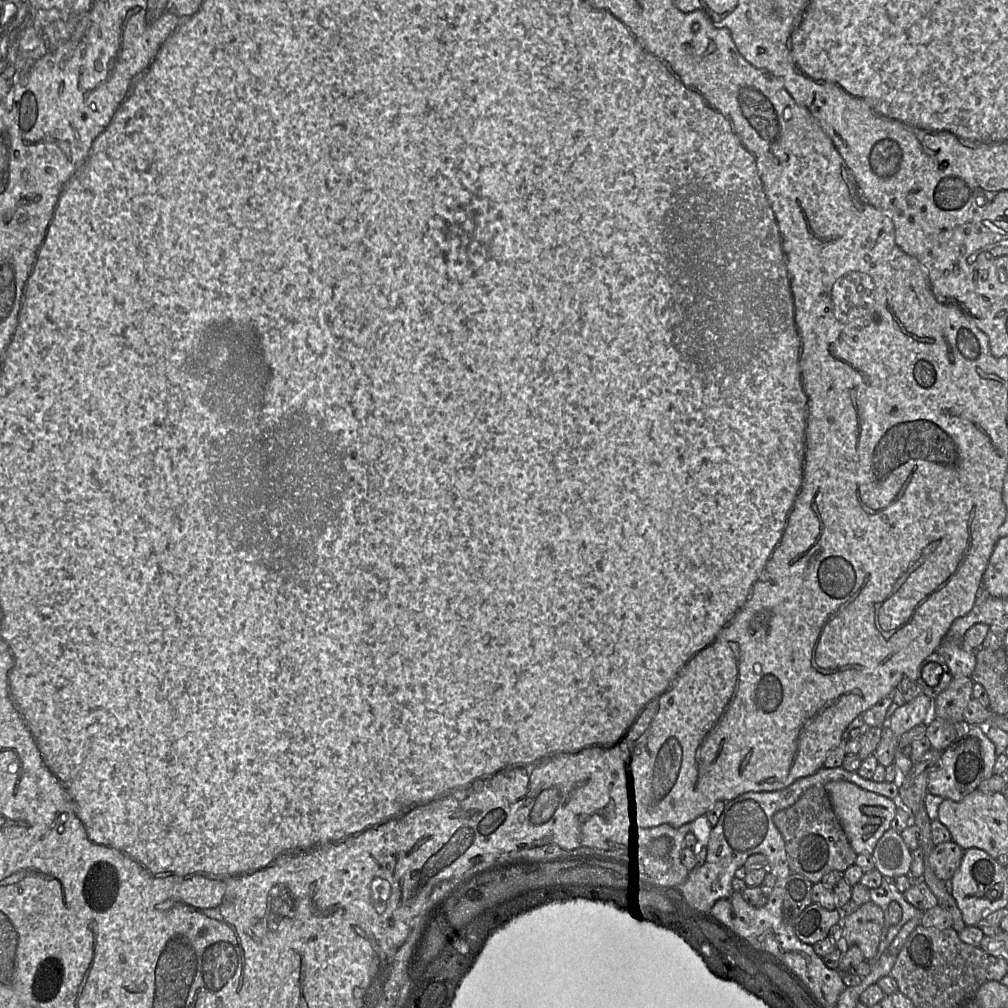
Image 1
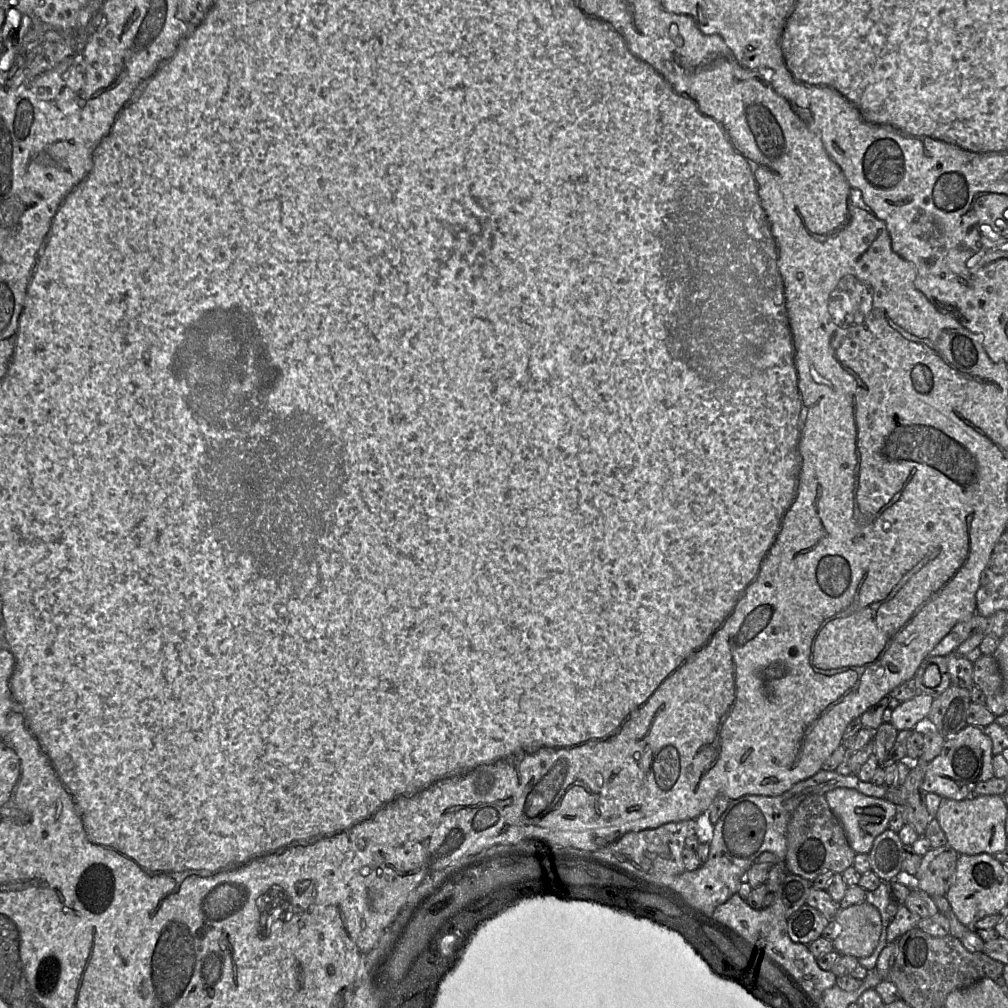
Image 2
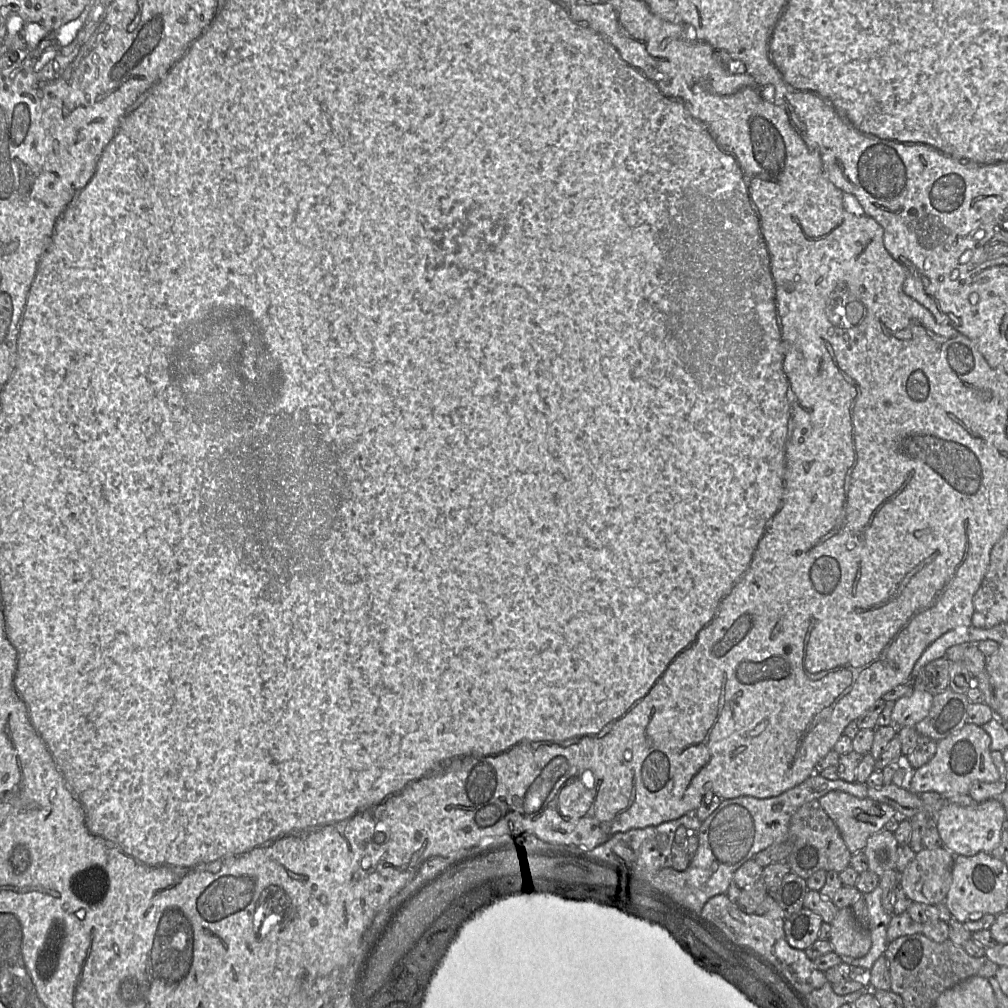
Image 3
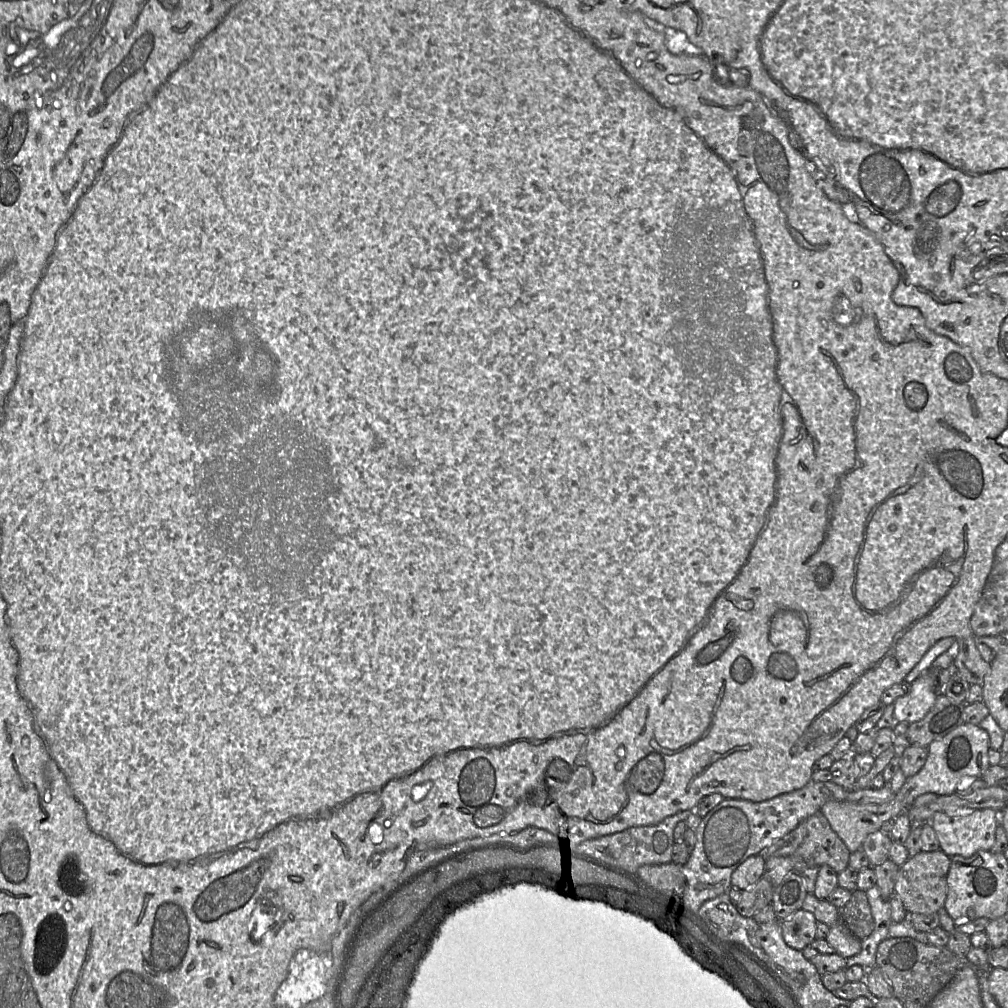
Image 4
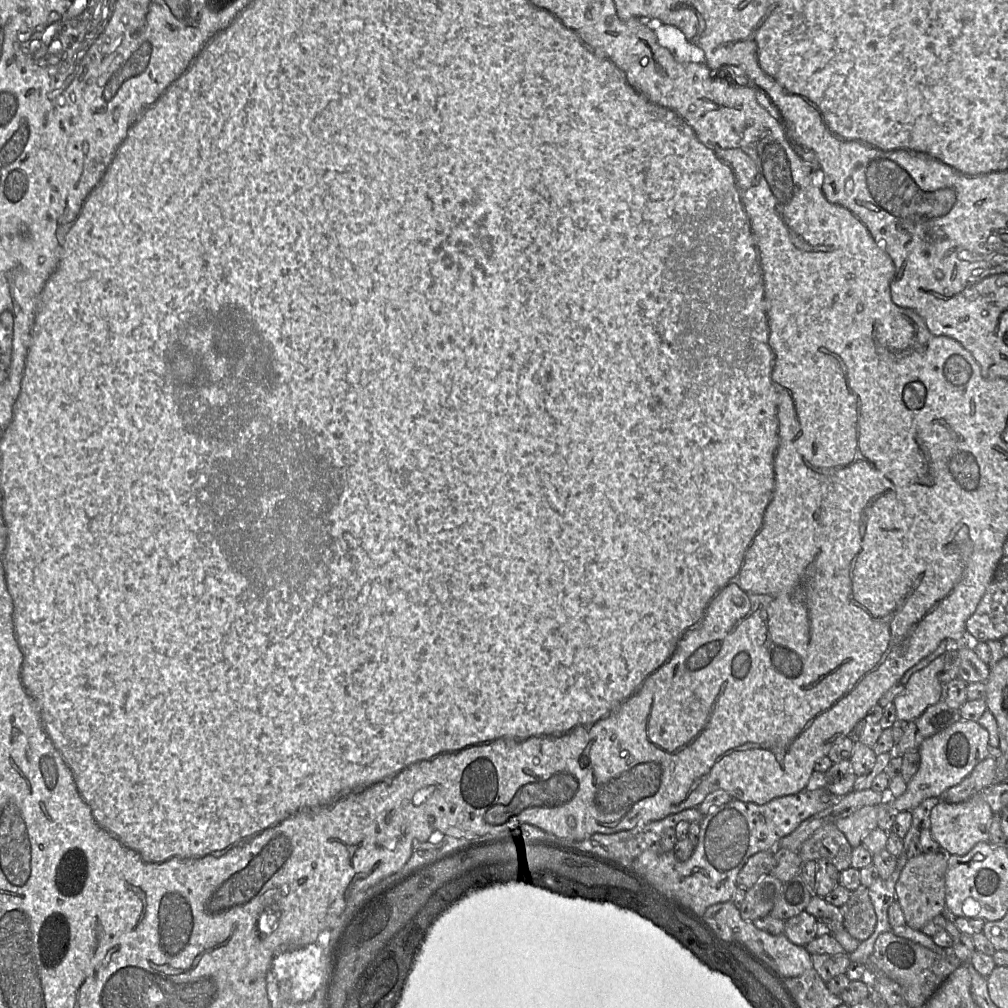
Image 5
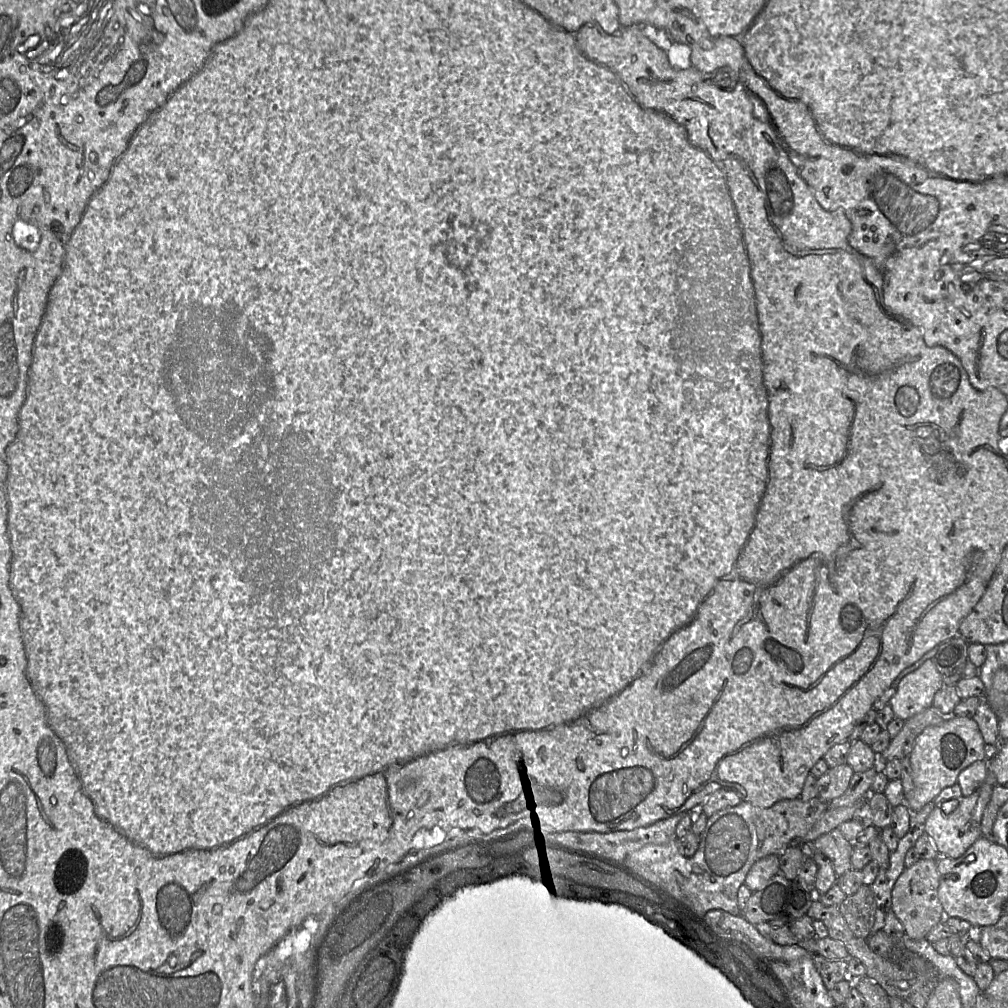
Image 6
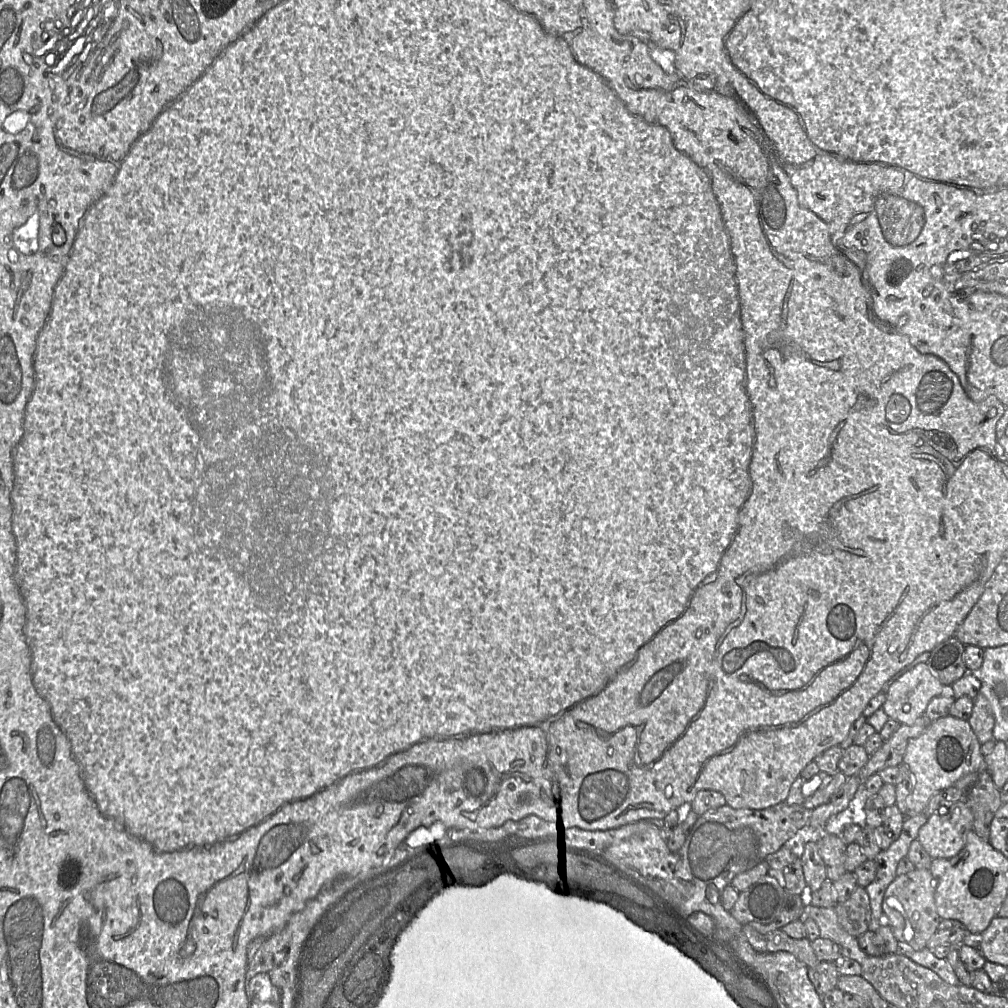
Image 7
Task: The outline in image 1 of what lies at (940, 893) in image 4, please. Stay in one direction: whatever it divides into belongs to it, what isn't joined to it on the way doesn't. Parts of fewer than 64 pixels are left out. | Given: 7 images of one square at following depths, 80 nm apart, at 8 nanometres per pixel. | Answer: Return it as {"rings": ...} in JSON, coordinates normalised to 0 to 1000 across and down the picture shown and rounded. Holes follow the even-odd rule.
{"rings":[[[945,834],[928,838],[921,855],[928,869],[941,875],[952,859],[957,843]]]}

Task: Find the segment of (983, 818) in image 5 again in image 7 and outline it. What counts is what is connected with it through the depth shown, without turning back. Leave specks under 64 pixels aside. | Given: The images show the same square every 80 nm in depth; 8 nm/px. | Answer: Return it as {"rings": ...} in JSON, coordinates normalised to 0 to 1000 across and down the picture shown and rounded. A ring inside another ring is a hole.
{"rings":[[[956,794],[947,797],[938,797],[941,802],[939,807],[933,809],[931,804],[926,807],[911,825],[911,834],[925,852],[941,852],[948,849],[957,839],[958,828],[965,823],[966,810]]]}

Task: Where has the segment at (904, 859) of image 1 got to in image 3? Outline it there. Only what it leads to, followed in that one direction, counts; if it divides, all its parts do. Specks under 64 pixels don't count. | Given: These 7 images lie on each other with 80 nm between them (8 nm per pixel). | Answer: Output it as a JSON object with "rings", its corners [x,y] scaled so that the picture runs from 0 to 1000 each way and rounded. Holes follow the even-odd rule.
{"rings":[[[878,821],[865,827],[856,843],[861,851],[861,863],[874,869],[880,863],[889,862],[891,838],[887,826]]]}

